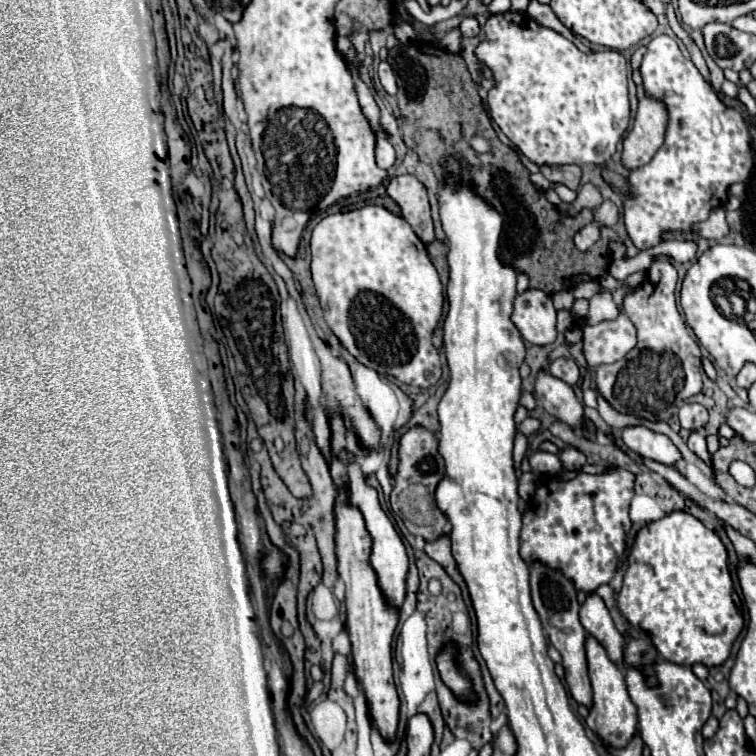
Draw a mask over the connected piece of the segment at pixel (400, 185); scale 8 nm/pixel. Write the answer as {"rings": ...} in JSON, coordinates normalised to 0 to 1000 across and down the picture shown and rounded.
{"rings":[[[534,230],[519,235],[511,254],[519,265],[526,267],[526,272],[532,275],[532,288],[545,299],[550,312],[561,323],[574,320],[574,299],[569,288],[563,246],[550,233]]]}

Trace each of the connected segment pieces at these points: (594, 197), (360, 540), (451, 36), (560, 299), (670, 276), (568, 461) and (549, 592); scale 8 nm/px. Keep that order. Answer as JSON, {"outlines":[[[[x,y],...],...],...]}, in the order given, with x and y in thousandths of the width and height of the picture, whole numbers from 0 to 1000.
{"outlines":[[[[770,243],[765,249],[765,262],[757,270],[741,270],[738,278],[749,286],[762,286],[770,275],[791,275],[796,270],[796,259],[786,243]]],[[[450,651],[444,669],[444,735],[447,735],[447,759],[458,770],[455,828],[463,839],[463,854],[466,854],[463,870],[471,884],[468,889],[474,905],[484,921],[492,955],[503,968],[503,974],[511,981],[519,981],[524,976],[526,939],[529,939],[529,923],[521,905],[519,884],[519,841],[526,825],[526,810],[521,804],[513,804],[513,799],[508,799],[503,778],[497,772],[497,759],[487,746],[487,730],[489,730],[489,714],[481,698],[481,685],[471,672],[466,672],[458,664],[455,651]]],[[[608,40],[593,42],[579,58],[582,58],[582,63],[587,63],[598,71],[611,71],[611,45],[608,45]]],[[[741,384],[741,386],[735,386],[735,389],[730,392],[730,397],[733,397],[733,407],[735,407],[735,410],[741,410],[741,407],[754,410],[754,405],[757,405],[757,399],[759,399],[759,392],[757,392],[754,384]]],[[[865,344],[857,354],[854,373],[836,384],[825,397],[825,413],[844,437],[844,458],[812,481],[796,481],[788,487],[788,511],[794,521],[820,545],[841,550],[862,550],[862,556],[886,556],[894,540],[913,524],[929,516],[929,474],[921,450],[910,442],[910,431],[894,407],[894,373],[897,362],[886,347]]],[[[749,590],[743,595],[743,601],[741,601],[741,608],[746,611],[746,616],[751,622],[762,622],[762,619],[767,619],[767,616],[775,614],[775,603],[767,595],[762,595],[759,590]]],[[[704,741],[698,746],[701,751],[701,780],[704,780],[704,796],[706,804],[717,820],[720,836],[728,844],[728,852],[743,865],[743,878],[749,886],[749,902],[751,910],[765,931],[780,934],[783,931],[783,910],[778,897],[778,876],[775,876],[775,833],[770,831],[765,820],[765,794],[762,794],[762,778],[754,765],[743,759],[743,754],[728,751],[714,741]]]]}

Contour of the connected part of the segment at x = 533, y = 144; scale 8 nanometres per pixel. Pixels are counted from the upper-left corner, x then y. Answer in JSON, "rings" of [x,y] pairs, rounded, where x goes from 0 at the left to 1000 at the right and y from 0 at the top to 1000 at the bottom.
{"rings":[[[667,16],[667,19],[651,19],[640,34],[640,53],[635,56],[635,61],[630,63],[630,74],[635,79],[635,85],[646,87],[653,95],[653,116],[646,122],[646,148],[651,153],[651,159],[664,169],[664,175],[690,198],[690,204],[696,204],[706,217],[765,217],[765,220],[775,220],[775,217],[799,217],[812,201],[815,201],[815,190],[820,188],[823,177],[831,169],[833,161],[833,138],[831,138],[831,85],[828,77],[817,69],[767,69],[762,63],[762,58],[746,48],[741,48],[738,42],[730,42],[714,32],[709,32],[704,24],[698,24],[693,29],[693,19],[685,16]]]}

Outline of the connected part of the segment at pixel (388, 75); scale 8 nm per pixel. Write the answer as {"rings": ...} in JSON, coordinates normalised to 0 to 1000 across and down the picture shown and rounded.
{"rings":[[[503,82],[500,101],[503,101],[503,108],[505,108],[508,119],[521,127],[524,124],[524,103],[521,103],[521,95],[519,95],[519,90],[516,90],[513,82]]]}

